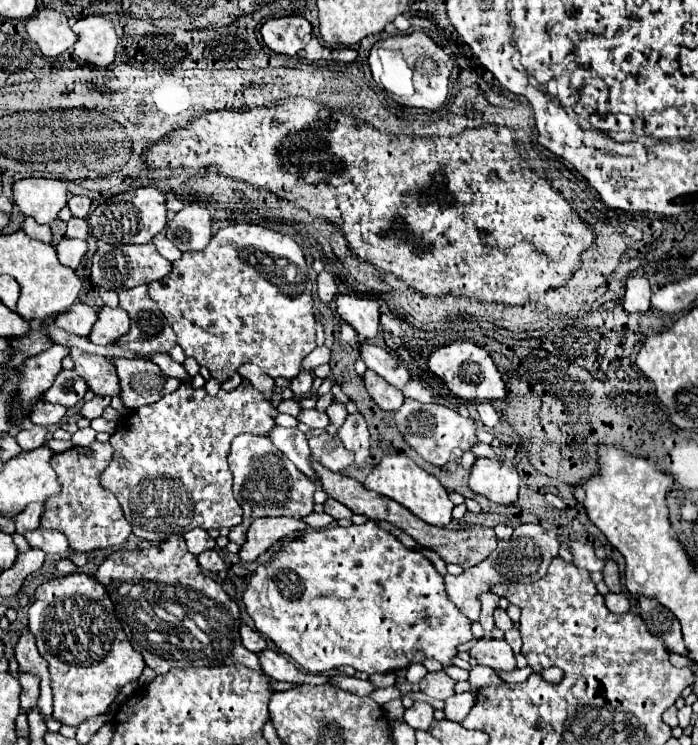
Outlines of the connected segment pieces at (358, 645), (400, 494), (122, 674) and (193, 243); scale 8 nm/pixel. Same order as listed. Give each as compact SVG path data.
M376 520L348 528L330 526L292 540L270 562L256 568L242 600L256 630L312 674L322 674L344 664L366 674L396 672L426 658L452 666L458 646L472 640L470 620L448 598L444 578L432 562L378 528Z
M394 454L394 456L384 456L378 466L366 476L364 488L374 490L382 496L388 496L408 508L412 514L416 514L420 520L432 524L432 526L448 526L452 520L452 508L454 504L448 498L446 488L440 484L440 480L426 470L422 470L414 460L406 458L404 454Z
M68 574L44 582L44 588L38 586L30 606L28 628L40 656L50 664L54 690L52 718L60 724L78 726L88 716L106 712L118 690L126 682L138 680L146 666L140 652L128 642L104 586L88 574Z
M198 204L182 208L168 224L166 238L182 252L202 250L212 238L210 212Z

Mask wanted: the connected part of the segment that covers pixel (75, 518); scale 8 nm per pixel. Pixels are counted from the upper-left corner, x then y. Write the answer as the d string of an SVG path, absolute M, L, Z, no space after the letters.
M92 442L84 448L70 448L62 454L52 456L52 468L58 474L62 490L56 498L50 498L40 516L40 528L58 530L70 540L74 552L90 552L98 548L116 548L132 534L128 520L112 492L100 486L100 474L106 470L112 458L112 446L102 442Z

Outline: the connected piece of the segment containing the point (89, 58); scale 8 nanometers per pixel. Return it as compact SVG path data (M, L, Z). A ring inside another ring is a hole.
M86 16L78 20L72 30L78 36L78 42L74 44L74 54L80 60L98 68L106 68L114 62L118 36L110 20L102 16Z

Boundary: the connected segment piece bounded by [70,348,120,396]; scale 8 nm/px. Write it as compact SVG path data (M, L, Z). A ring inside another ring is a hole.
M70 348L70 358L74 360L76 374L86 380L90 390L104 396L114 396L120 390L116 370L104 356L86 354L78 348Z

